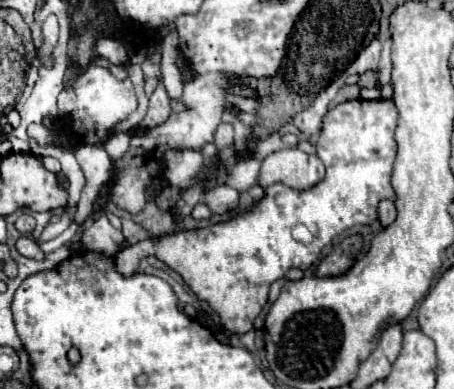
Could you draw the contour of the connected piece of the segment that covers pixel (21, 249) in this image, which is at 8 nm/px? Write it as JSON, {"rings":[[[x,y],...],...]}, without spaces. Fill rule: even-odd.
{"rings":[[[20,237],[16,241],[16,249],[20,255],[24,257],[30,257],[30,259],[38,259],[42,261],[44,259],[44,251],[38,247],[38,243],[34,239],[28,239],[28,237]]]}

